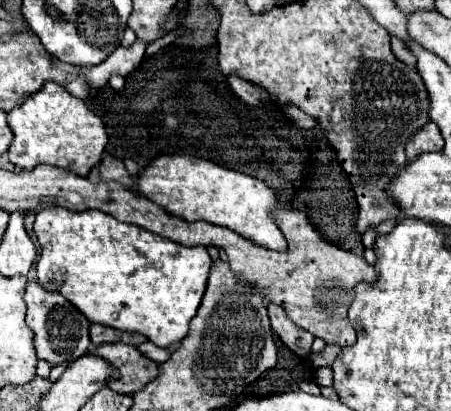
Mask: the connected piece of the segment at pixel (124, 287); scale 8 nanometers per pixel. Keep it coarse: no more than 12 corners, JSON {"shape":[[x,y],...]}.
{"shape":[[96,209],[38,211],[38,283],[90,323],[186,337],[212,267]]}

